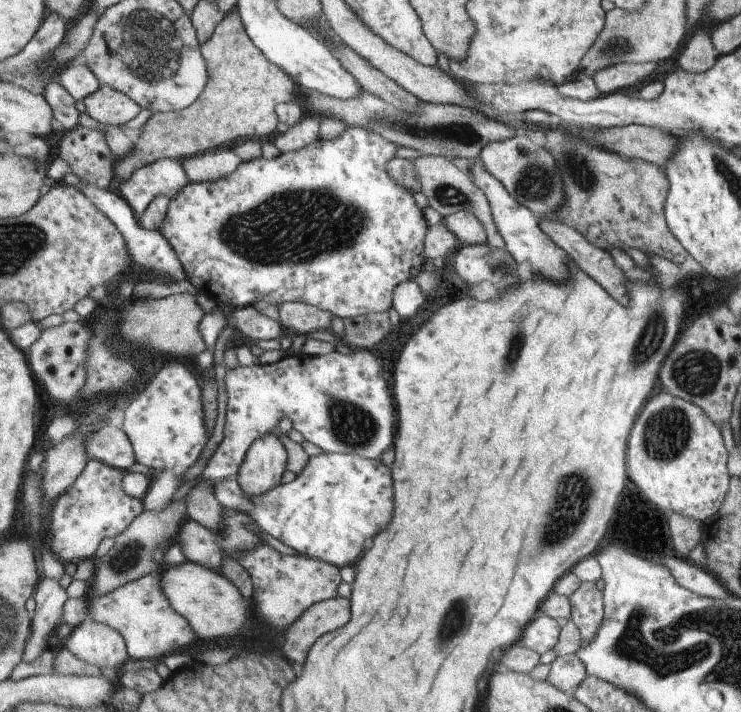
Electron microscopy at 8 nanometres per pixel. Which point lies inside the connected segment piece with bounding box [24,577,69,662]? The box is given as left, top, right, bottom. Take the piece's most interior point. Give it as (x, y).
(51, 597)

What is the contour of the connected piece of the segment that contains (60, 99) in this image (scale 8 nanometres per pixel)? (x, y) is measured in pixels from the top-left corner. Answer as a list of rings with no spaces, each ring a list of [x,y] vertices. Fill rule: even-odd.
[[[51,80],[46,84],[43,96],[49,101],[54,112],[54,118],[58,120],[65,132],[77,128],[82,115],[75,106],[76,98],[57,80]]]

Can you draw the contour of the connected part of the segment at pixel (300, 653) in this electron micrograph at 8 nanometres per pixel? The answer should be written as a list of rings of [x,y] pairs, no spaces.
[[[333,598],[313,605],[285,632],[282,652],[289,660],[303,664],[311,646],[327,632],[345,626],[351,620],[351,602],[347,598]]]

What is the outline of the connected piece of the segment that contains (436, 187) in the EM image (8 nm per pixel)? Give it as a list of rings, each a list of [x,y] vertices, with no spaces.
[[[439,155],[416,157],[413,160],[416,162],[416,177],[419,177],[422,192],[427,197],[429,206],[437,210],[443,218],[461,211],[473,213],[486,228],[487,243],[498,249],[507,249],[487,195],[462,165]]]

